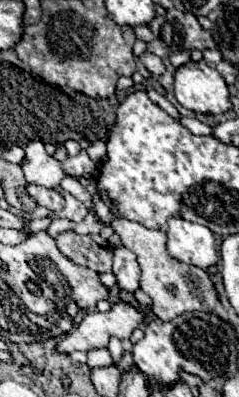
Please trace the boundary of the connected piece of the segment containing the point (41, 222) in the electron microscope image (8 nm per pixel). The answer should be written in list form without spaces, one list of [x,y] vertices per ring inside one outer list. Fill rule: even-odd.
[[[29,216],[29,222],[23,226],[23,232],[35,232],[35,230],[47,230],[51,223],[51,218],[37,218]]]

